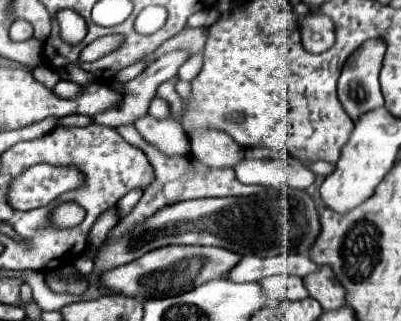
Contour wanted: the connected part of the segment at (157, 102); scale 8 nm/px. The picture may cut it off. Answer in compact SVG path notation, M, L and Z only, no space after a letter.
M154 98L152 102L150 102L150 110L148 110L154 118L166 118L168 114L170 114L170 104L166 102L166 100L162 100L162 98Z

